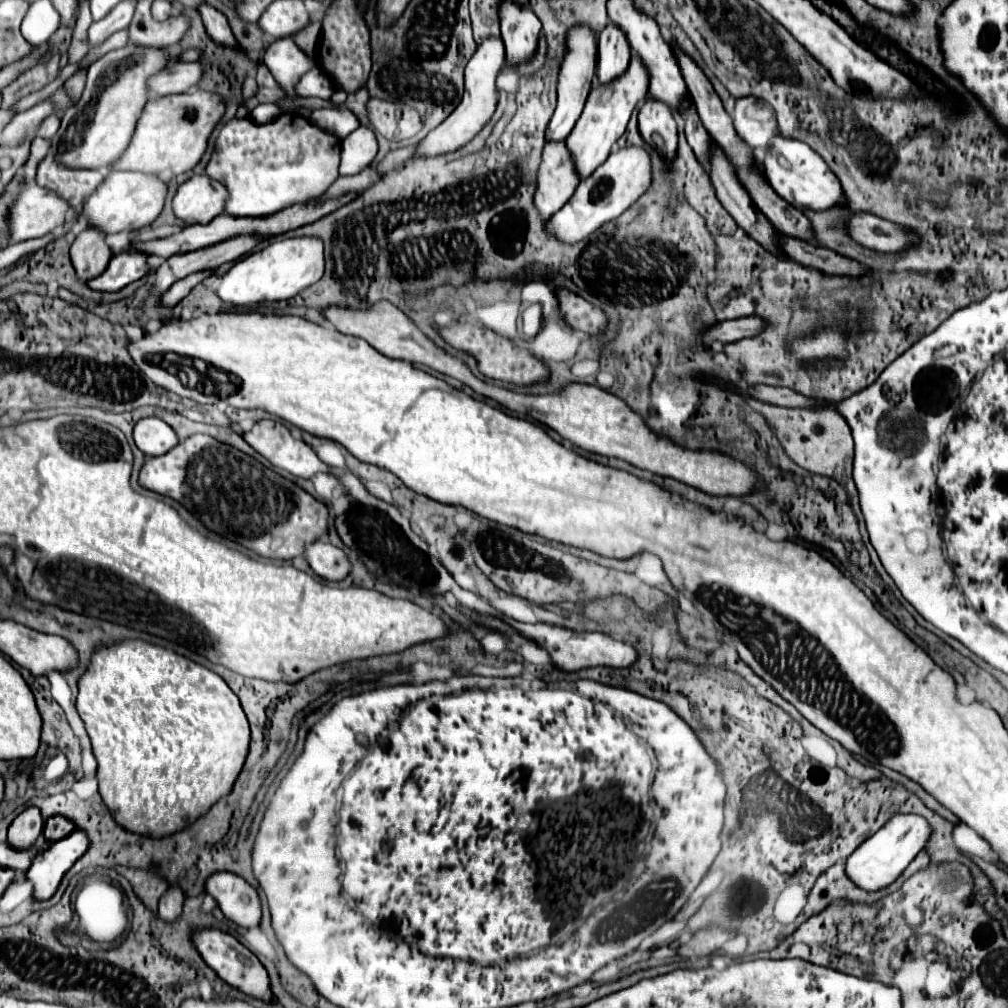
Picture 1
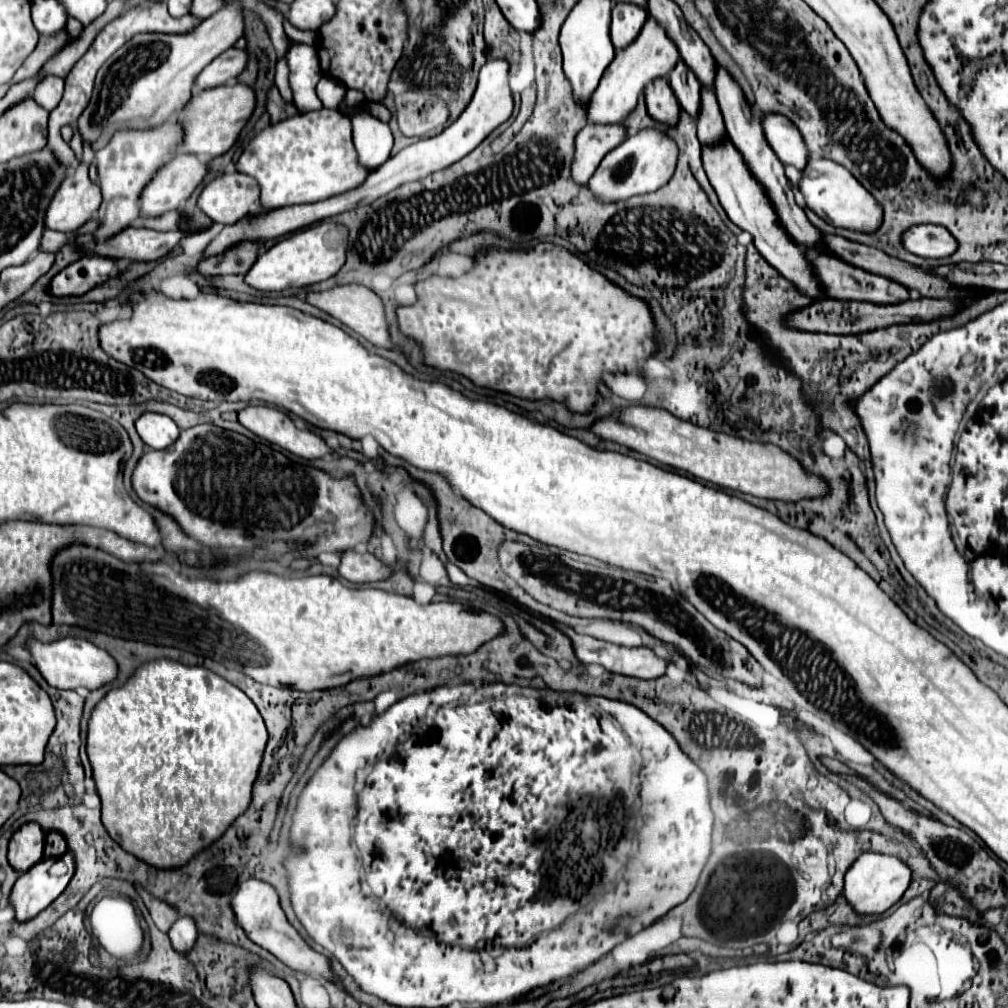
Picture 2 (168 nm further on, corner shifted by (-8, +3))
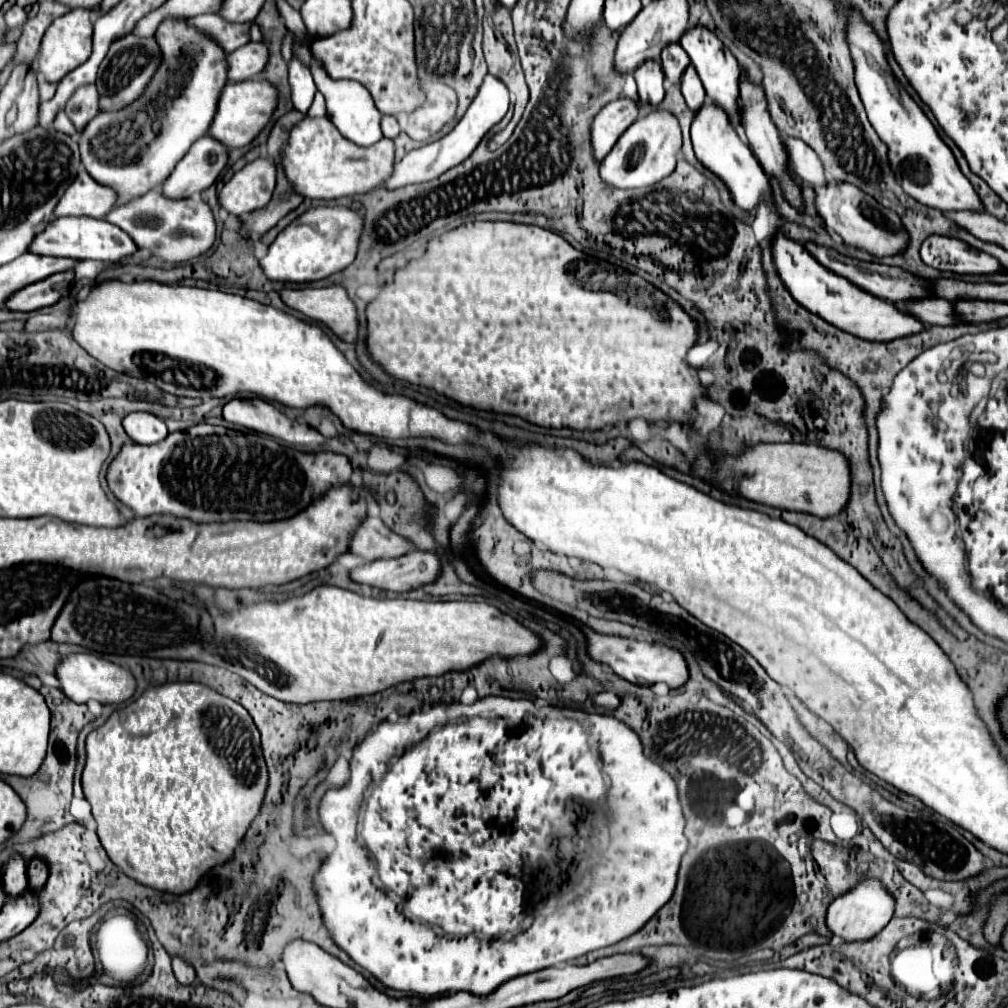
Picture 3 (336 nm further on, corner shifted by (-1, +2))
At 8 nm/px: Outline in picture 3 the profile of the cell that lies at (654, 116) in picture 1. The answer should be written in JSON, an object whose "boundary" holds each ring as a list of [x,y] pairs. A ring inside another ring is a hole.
{"boundary":[[[642,63],[642,67],[634,71],[634,79],[638,83],[640,101],[656,107],[664,99],[664,71],[660,63]]]}

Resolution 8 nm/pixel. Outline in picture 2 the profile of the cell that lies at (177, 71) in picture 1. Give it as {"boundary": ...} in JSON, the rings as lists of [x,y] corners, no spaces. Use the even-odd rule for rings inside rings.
{"boundary":[[[237,48],[225,50],[225,54],[219,54],[209,66],[205,66],[197,74],[195,84],[193,84],[195,90],[215,88],[215,86],[233,82],[241,74],[241,70],[245,68],[245,62],[247,62],[245,50],[237,50]]]}

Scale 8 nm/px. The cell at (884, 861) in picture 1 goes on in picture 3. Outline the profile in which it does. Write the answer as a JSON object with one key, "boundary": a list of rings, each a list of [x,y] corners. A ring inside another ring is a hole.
{"boundary":[[[864,879],[852,891],[832,901],[826,913],[826,925],[832,931],[832,935],[844,941],[866,941],[872,939],[876,931],[882,931],[882,927],[892,919],[892,915],[894,915],[892,895],[884,889],[884,885],[878,879]]]}

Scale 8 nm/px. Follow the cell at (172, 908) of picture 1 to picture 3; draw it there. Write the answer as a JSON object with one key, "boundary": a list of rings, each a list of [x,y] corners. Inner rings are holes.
{"boundary":[[[172,959],[172,967],[174,967],[174,975],[178,979],[178,983],[182,985],[192,985],[196,981],[196,973],[194,973],[194,967],[188,965],[184,959]]]}

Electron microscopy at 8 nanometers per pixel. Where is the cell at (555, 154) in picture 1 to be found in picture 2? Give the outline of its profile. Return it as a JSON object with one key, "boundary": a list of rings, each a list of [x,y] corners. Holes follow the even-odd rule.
{"boundary":[[[587,124],[575,138],[575,156],[571,162],[571,178],[577,184],[585,184],[597,170],[607,152],[625,140],[625,126],[595,126]]]}

